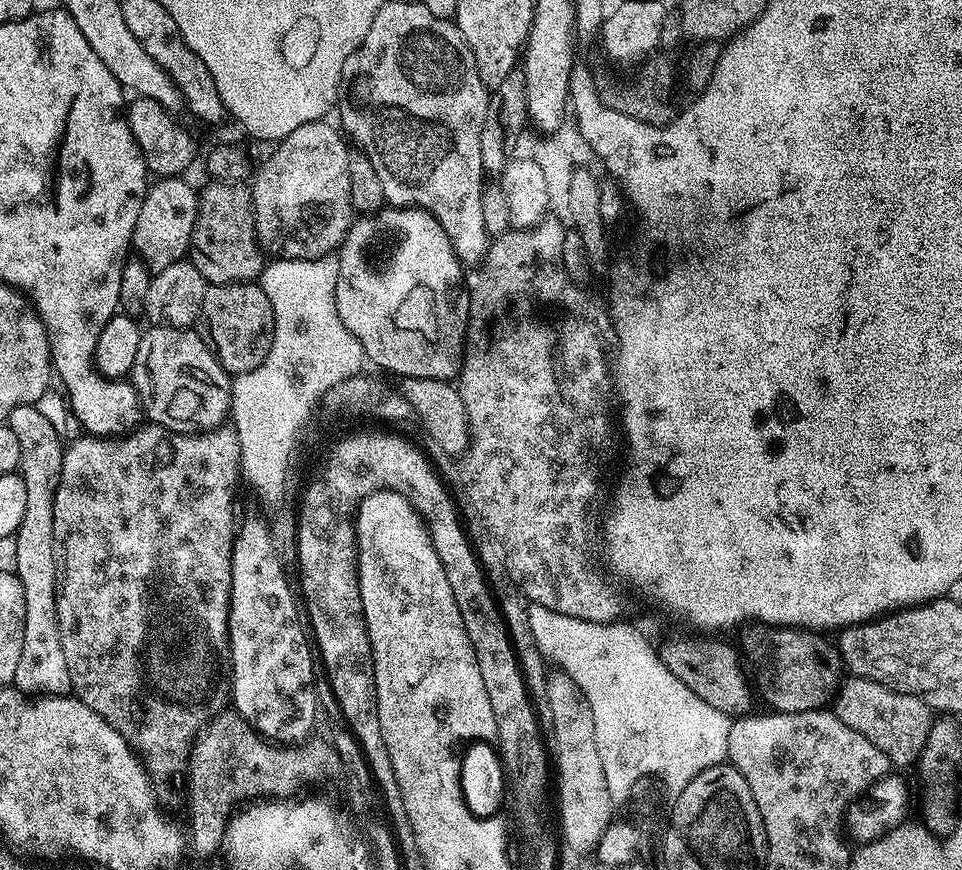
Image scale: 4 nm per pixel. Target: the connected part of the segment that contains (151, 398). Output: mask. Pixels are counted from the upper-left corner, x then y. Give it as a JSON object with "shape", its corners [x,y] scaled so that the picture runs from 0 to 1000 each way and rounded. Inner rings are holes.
{"shape":[[[151,376],[146,383],[143,405],[139,407],[135,440],[146,459],[149,477],[178,497],[223,492],[241,468],[238,429],[225,415],[204,379]]]}

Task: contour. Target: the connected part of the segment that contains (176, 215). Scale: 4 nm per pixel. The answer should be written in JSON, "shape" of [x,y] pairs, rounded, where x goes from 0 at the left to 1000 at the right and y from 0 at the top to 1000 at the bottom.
{"shape":[[[187,202],[163,206],[155,215],[148,232],[148,241],[143,241],[143,255],[139,255],[136,278],[140,293],[155,313],[167,313],[173,306],[194,295],[195,279],[200,277],[200,264],[204,254],[205,224],[205,217]]]}

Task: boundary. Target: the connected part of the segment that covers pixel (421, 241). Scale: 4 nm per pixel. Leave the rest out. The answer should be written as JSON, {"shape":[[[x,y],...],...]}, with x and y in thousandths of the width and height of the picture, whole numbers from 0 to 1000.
{"shape":[[[407,237],[402,241],[392,241],[386,246],[374,246],[362,260],[357,278],[351,283],[351,324],[349,325],[349,355],[364,384],[372,389],[378,400],[378,408],[395,423],[413,428],[416,434],[451,434],[452,437],[469,438],[477,429],[478,415],[482,411],[484,387],[486,384],[486,341],[488,332],[482,331],[482,313],[478,299],[474,295],[472,283],[459,264],[459,260],[446,244],[431,237]]]}

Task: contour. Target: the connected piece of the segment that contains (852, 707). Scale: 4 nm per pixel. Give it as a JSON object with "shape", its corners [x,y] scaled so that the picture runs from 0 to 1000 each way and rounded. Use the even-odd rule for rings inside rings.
{"shape":[[[887,776],[874,785],[867,801],[867,817],[875,830],[879,830],[879,834],[884,834],[884,839],[892,839],[896,848],[909,853],[909,857],[921,867],[924,879],[931,882],[932,878],[936,883],[955,875],[963,857],[963,844],[967,844],[971,826],[970,815],[953,800],[932,795],[921,786]]]}

